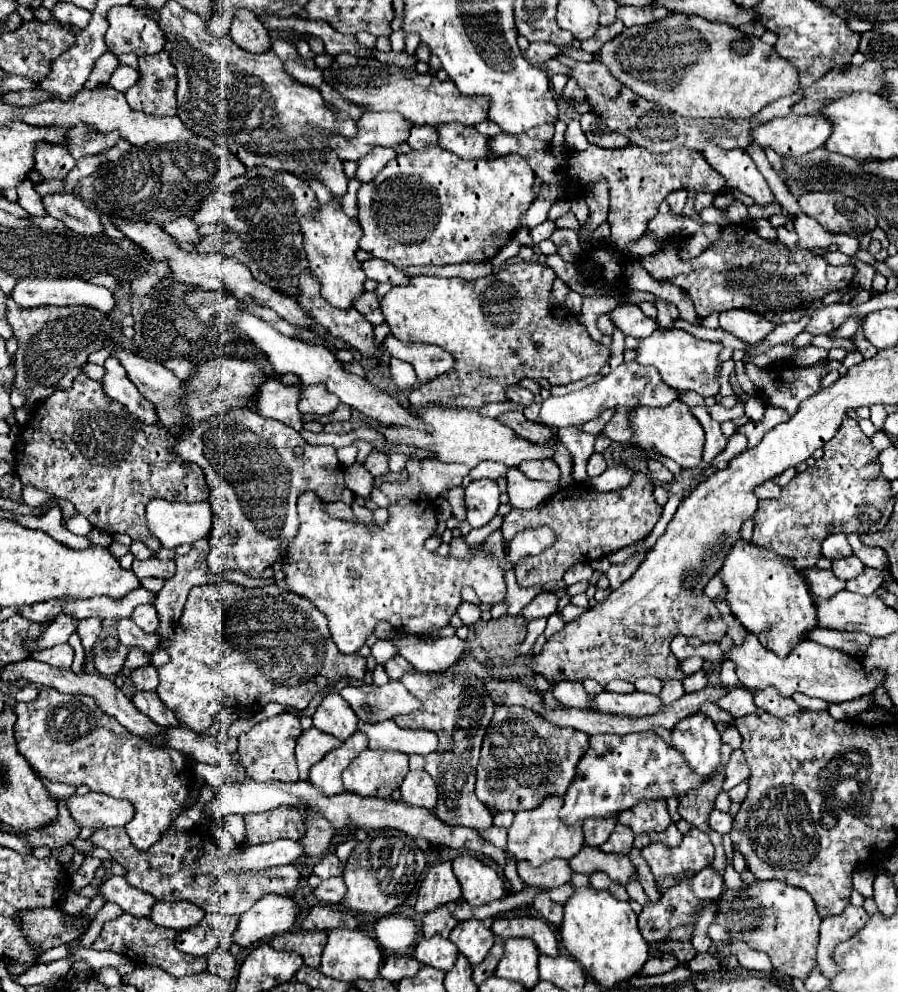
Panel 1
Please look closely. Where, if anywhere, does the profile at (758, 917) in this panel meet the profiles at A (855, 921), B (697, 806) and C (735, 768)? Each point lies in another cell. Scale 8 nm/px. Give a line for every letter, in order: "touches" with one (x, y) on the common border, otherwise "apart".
A: touches (817, 942)
B: apart
C: apart

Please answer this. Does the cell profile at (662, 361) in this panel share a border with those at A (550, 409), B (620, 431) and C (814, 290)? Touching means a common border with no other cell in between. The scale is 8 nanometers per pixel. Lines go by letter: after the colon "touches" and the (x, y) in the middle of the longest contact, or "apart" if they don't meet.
A: touches (659, 375)
B: apart
C: apart

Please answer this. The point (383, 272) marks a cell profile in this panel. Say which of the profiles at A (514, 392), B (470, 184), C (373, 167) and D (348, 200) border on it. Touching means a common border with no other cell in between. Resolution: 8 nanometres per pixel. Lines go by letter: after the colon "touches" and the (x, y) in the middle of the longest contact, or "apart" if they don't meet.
A: apart
B: touches (387, 261)
C: apart
D: apart

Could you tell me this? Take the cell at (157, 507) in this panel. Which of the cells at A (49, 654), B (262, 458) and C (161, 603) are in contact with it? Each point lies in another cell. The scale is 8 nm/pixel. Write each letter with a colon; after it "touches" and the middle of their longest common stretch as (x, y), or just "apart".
A: apart
B: touches (212, 516)
C: touches (200, 538)

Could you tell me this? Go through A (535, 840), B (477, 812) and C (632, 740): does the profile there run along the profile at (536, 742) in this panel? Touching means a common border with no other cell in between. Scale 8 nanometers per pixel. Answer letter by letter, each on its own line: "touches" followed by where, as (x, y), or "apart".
A: touches (539, 803)
B: touches (477, 764)
C: touches (582, 755)

